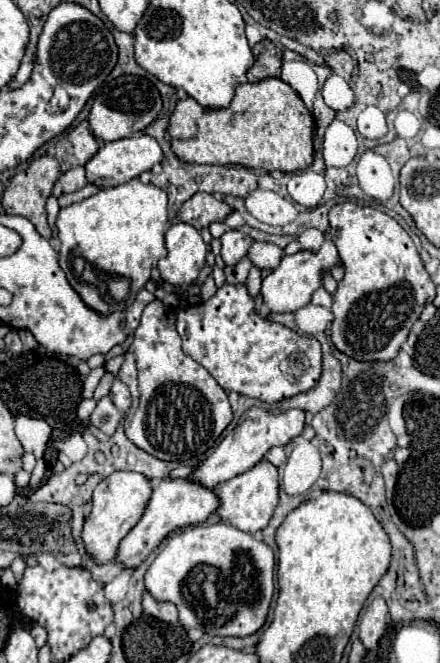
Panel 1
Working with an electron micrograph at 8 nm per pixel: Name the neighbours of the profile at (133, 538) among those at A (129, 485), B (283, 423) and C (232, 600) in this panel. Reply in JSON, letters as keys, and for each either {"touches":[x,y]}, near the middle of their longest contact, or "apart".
{"A":{"touches":[134,524]},"B":{"touches":[200,484]},"C":{"touches":[183,527]}}

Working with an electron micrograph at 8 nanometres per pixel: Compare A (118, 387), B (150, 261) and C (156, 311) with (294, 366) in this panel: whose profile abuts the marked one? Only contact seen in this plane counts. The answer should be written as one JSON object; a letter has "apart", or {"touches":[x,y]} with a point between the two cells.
{"A":"apart","B":"apart","C":{"touches":[192,358]}}

